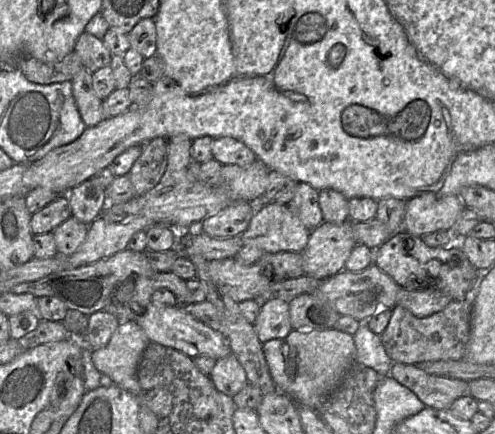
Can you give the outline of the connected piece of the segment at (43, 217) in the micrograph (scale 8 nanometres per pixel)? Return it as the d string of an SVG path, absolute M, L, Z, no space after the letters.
M59 195L51 203L31 216L30 228L33 235L52 233L56 227L72 216L67 195Z

